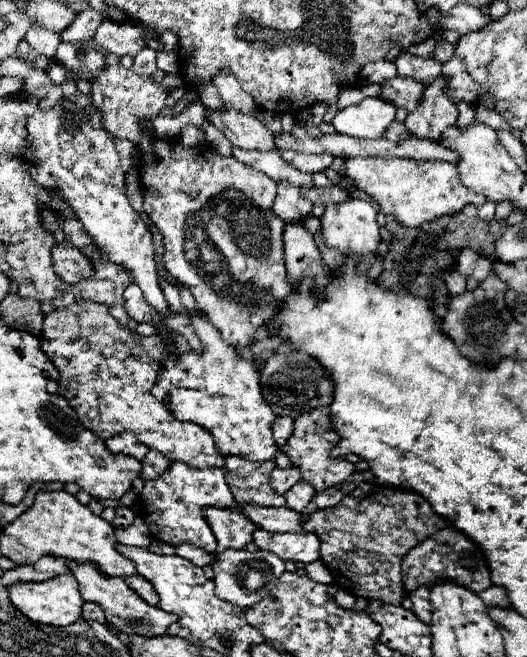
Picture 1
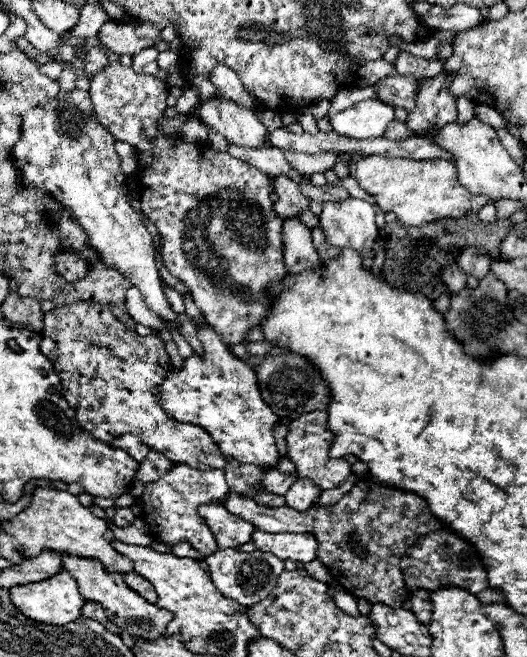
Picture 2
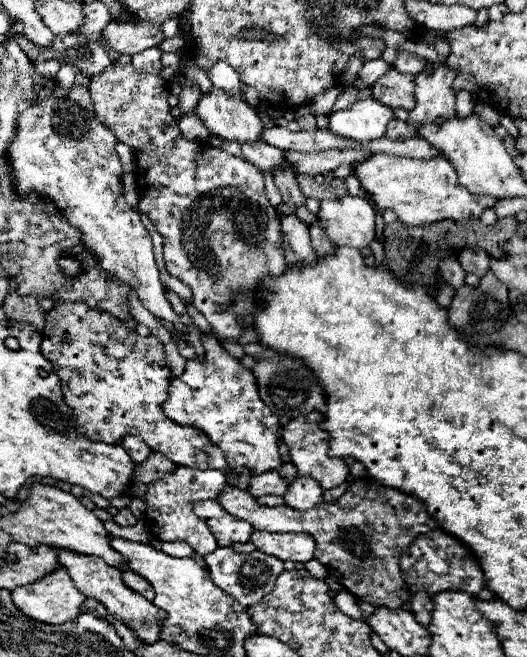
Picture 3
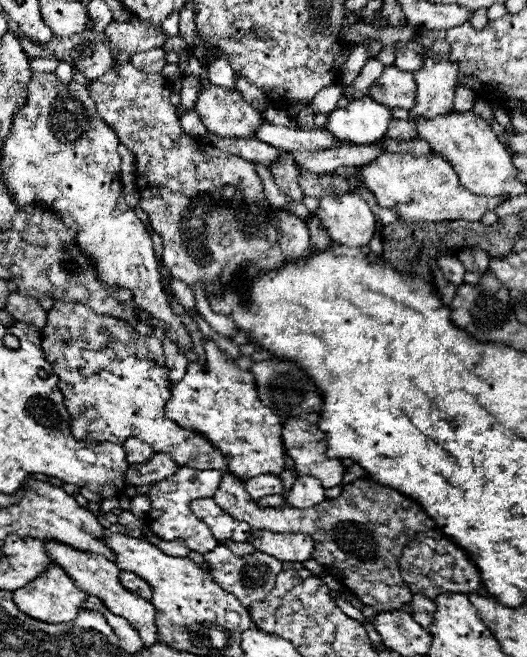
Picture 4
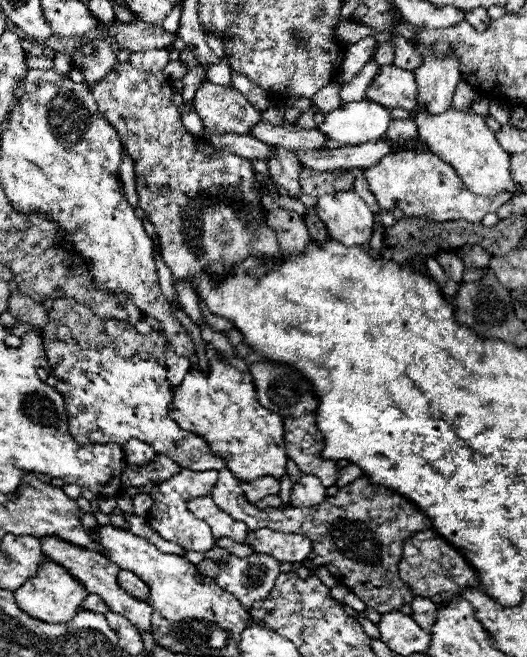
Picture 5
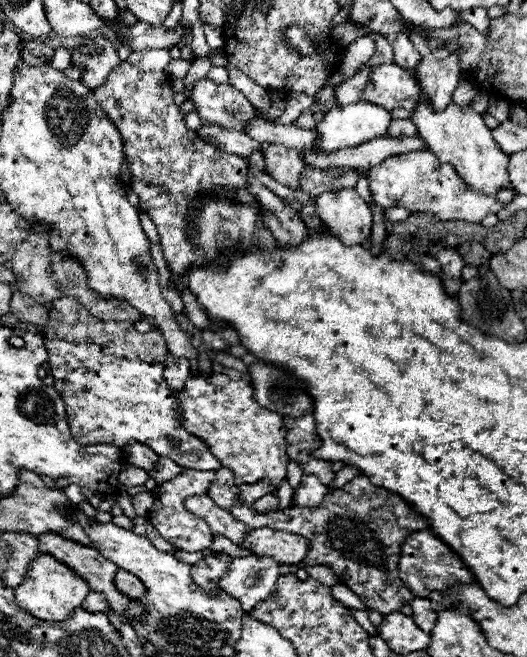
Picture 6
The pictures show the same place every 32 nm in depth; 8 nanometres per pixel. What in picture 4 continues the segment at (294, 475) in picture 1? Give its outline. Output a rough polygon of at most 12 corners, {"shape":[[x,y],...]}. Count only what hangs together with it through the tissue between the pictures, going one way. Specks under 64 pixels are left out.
{"shape":[[274,474],[248,480],[244,490],[256,502],[282,494],[282,480]]}

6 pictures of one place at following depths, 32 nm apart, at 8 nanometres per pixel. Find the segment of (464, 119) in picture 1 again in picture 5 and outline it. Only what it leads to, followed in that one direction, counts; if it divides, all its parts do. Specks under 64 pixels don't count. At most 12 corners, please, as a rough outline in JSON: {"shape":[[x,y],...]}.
{"shape":[[460,82],[454,92],[456,108],[470,108],[476,90]]}

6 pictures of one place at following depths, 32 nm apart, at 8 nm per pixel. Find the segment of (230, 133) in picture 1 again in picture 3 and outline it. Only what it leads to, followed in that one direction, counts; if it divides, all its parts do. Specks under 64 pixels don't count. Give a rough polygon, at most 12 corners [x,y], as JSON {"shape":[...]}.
{"shape":[[220,88],[194,110],[226,140],[260,140],[262,120],[242,98]]}

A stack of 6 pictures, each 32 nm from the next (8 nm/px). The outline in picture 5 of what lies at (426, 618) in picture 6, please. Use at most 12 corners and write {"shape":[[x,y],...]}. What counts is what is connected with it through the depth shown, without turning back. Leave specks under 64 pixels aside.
{"shape":[[414,596],[412,618],[426,632],[436,620],[430,598]]}

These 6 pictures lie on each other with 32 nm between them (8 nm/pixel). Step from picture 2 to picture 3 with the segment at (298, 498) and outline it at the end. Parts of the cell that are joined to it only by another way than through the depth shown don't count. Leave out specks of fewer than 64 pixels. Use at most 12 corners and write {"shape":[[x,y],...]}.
{"shape":[[300,476],[286,492],[286,506],[306,510],[322,502],[324,490]]}

